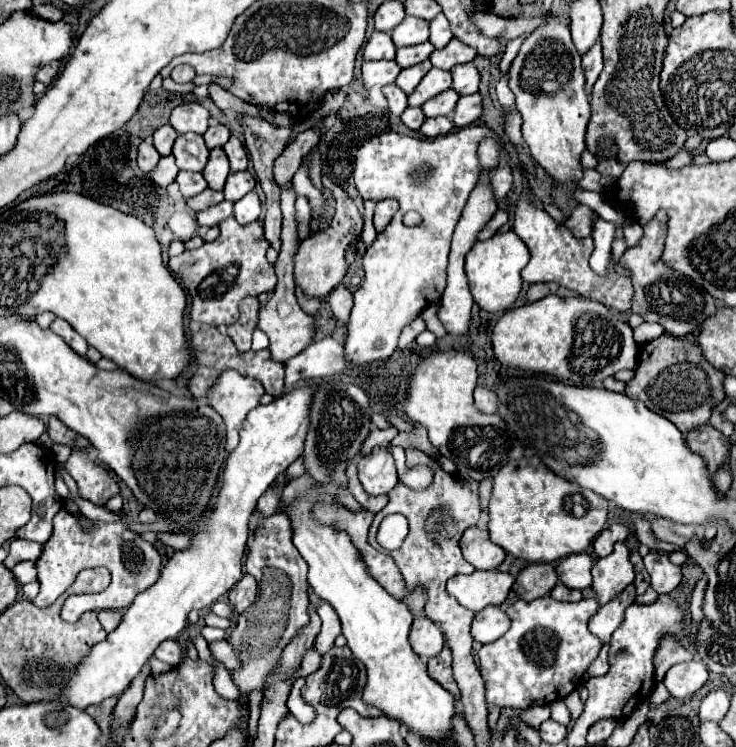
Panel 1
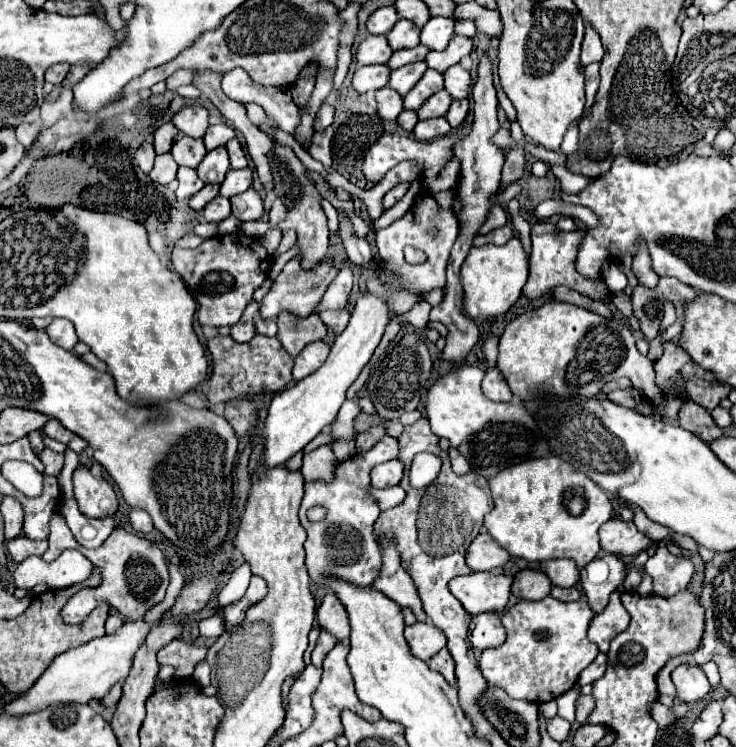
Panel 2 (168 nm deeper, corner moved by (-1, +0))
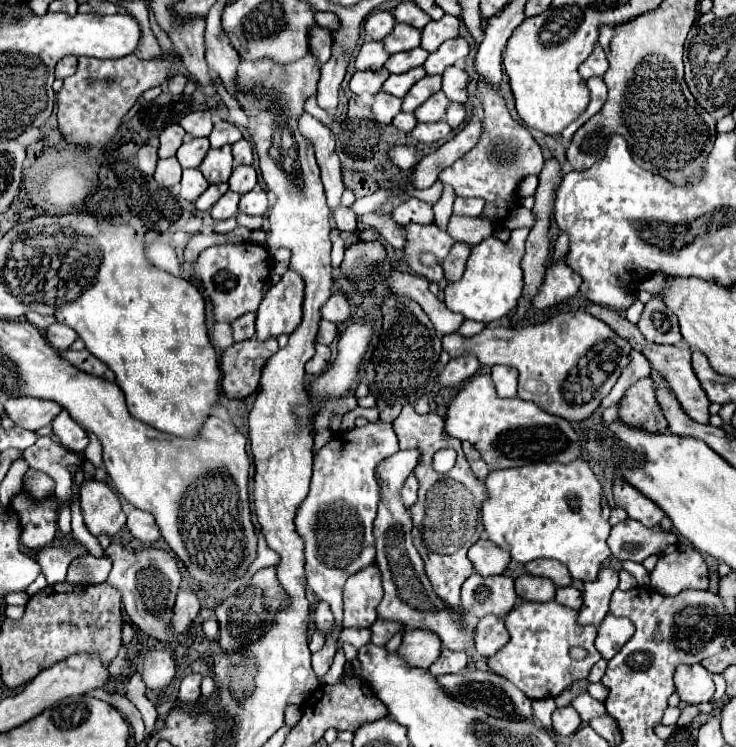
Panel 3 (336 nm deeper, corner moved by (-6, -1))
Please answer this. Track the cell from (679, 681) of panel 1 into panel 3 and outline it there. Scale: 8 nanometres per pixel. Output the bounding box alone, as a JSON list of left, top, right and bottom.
[674,664,714,704]

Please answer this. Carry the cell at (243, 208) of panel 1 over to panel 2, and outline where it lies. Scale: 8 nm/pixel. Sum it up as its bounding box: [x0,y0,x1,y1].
[231,187,263,223]

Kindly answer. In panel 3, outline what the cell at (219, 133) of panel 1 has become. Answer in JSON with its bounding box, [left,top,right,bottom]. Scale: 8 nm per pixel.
[208,122,242,148]

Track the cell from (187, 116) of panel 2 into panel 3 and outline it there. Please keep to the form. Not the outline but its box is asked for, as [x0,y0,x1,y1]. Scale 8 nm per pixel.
[180,110,212,136]

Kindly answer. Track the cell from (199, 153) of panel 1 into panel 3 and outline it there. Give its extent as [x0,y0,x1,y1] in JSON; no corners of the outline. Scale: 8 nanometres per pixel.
[178,138,210,168]

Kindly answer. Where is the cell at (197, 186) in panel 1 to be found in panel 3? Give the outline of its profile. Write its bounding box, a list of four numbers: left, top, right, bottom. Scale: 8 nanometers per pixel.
[180,168,210,202]

